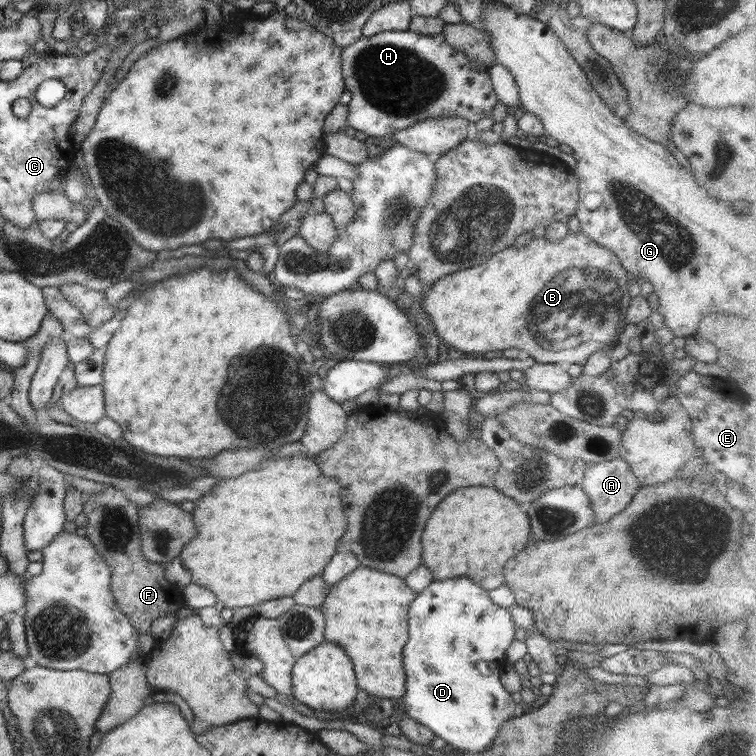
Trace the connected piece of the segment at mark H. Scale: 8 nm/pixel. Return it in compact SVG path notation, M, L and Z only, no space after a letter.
M407 28L405 31L381 31L370 37L361 36L341 49L340 69L344 90L351 95L347 104L348 126L375 138L391 135L425 118L457 116L468 122L477 122L489 117L489 112L497 104L487 66L484 65L483 69L481 64L479 70L471 68L471 60L465 57L465 53L445 43L441 33L424 35Z

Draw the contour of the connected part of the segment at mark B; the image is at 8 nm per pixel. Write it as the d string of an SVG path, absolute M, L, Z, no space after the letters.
M579 232L567 233L563 239L559 241L547 241L545 237L533 238L527 245L513 248L507 247L503 250L497 251L493 256L489 257L489 260L478 264L477 266L471 266L471 268L457 270L453 274L446 275L439 278L428 290L420 297L421 309L429 316L429 322L433 322L434 331L438 338L447 344L449 342L449 348L461 350L466 354L472 354L474 357L481 357L484 352L491 350L505 350L505 348L517 348L517 350L523 350L527 352L535 363L541 364L557 364L562 368L566 368L570 363L582 364L589 358L590 354L597 352L597 350L603 350L609 352L610 349L618 343L618 335L623 331L626 323L624 322L625 310L629 306L631 300L628 295L629 276L625 269L619 265L620 262L615 255L597 245L593 239L589 239L585 234Z

